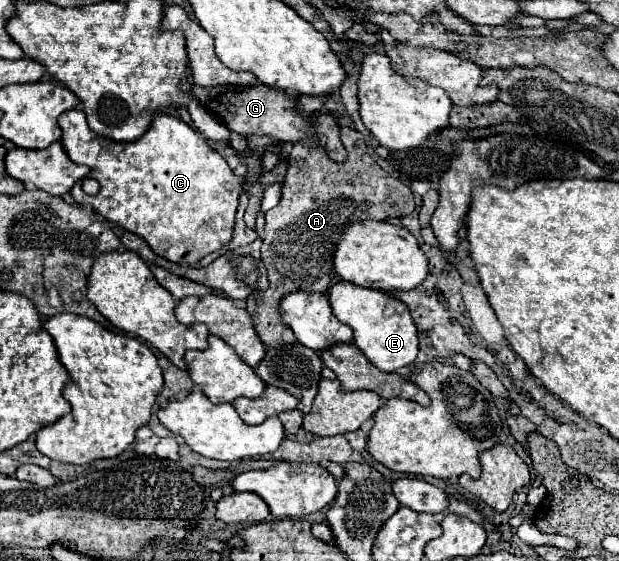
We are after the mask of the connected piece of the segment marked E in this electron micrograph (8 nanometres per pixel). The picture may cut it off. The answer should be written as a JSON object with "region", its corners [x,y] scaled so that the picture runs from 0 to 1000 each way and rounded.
{"region":[[[559,501],[543,504],[530,519],[530,533],[536,544],[536,558],[546,565],[546,572],[559,576],[572,590],[572,615],[582,619],[582,626],[598,640],[601,651],[607,651],[614,661],[640,661],[646,654],[662,651],[672,640],[675,629],[675,590],[662,565],[662,558],[640,558],[630,551],[659,551],[643,533],[630,529],[620,519],[578,512]]]}

